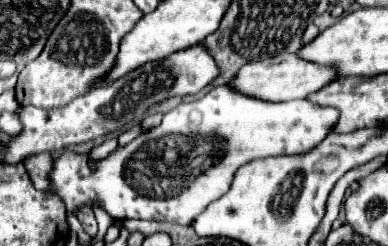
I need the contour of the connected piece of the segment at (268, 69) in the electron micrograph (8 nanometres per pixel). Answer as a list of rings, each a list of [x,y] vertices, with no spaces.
[[[278,53],[276,57],[244,65],[228,85],[238,93],[244,93],[246,97],[256,97],[260,101],[292,101],[292,99],[304,99],[306,95],[322,89],[334,79],[336,71],[332,67],[322,67],[304,61],[296,57],[296,53]]]

